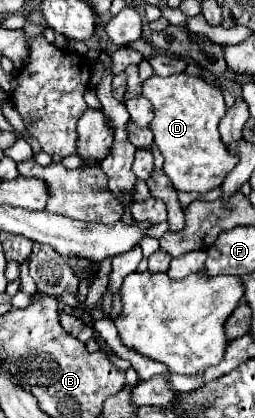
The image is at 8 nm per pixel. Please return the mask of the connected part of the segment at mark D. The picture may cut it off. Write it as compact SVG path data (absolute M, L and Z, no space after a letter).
M172 74L172 76L152 76L142 84L142 96L148 98L154 104L154 120L150 122L150 128L154 132L154 140L164 156L164 172L172 180L174 188L178 192L198 192L206 194L208 190L220 188L228 172L236 166L238 158L232 156L226 148L226 144L220 138L218 132L218 122L226 114L226 104L222 98L222 92L218 86L206 82L200 76L190 76L190 74Z

